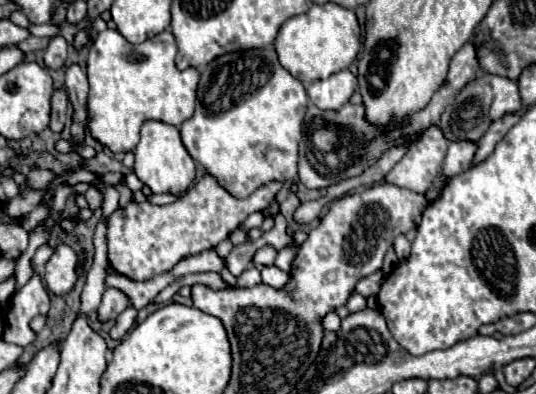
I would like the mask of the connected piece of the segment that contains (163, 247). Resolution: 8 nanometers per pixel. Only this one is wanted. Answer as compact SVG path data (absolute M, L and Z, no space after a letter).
M205 174L173 204L153 206L149 202L129 202L129 208L121 210L121 250L109 250L109 264L131 280L149 280L155 274L169 271L179 258L215 248L221 240L229 238L251 212L263 212L281 188L281 182L269 182L267 186L257 188L249 198L237 200L225 192L213 176Z

